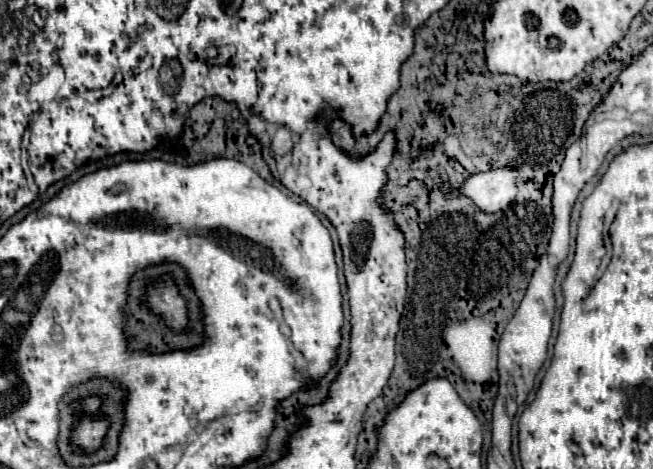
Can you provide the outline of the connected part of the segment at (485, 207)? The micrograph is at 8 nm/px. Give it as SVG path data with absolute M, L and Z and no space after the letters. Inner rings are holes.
M506 165L486 173L470 175L458 189L450 187L448 181L440 183L440 191L452 199L454 193L472 199L484 213L496 213L508 209L518 195L518 165Z

